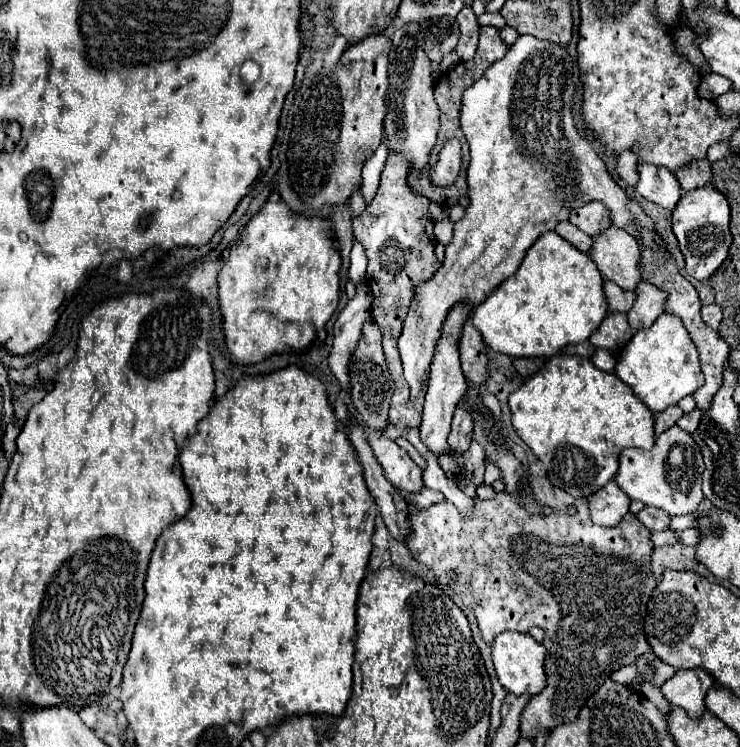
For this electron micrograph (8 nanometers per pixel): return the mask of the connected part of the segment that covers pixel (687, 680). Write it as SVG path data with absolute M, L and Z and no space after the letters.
M679 669L663 687L663 695L671 705L683 707L691 719L699 719L705 711L705 695L715 679L703 669Z

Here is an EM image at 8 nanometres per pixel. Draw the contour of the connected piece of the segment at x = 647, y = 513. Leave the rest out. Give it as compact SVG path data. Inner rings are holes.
M643 507L639 513L637 513L637 519L649 529L649 531L665 531L669 529L669 523L671 523L671 517L661 511L661 509L655 509L655 507Z

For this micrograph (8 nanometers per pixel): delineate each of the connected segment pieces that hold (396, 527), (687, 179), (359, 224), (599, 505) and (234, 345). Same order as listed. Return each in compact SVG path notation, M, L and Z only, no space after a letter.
M349 417L349 441L357 451L357 459L363 465L363 477L365 483L371 491L371 495L375 497L375 503L379 507L379 513L391 533L393 539L397 541L405 541L407 539L407 531L411 531L409 523L407 523L407 503L405 499L397 493L397 489L385 479L381 465L375 461L375 455L367 443L365 431L359 427L357 419Z
M701 159L701 161L693 161L685 167L681 167L675 173L675 177L677 177L683 191L693 191L693 189L705 187L707 183L711 183L713 169L711 169L711 163L707 159Z
M391 153L387 157L377 195L367 205L363 215L353 221L353 235L365 247L365 255L369 259L367 285L373 295L371 317L383 333L385 361L395 383L395 393L391 399L391 411L389 411L389 427L383 433L391 439L397 439L397 437L405 437L405 431L409 427L419 427L421 407L423 407L423 397L415 401L409 399L409 387L407 387L407 381L403 379L399 351L397 351L401 323L407 315L417 283L431 279L441 265L441 261L433 253L435 235L433 235L433 219L429 213L429 199L423 195L415 195L415 191L409 187L407 163L403 155Z
M609 481L605 487L601 487L599 491L595 491L589 497L591 519L597 525L613 527L629 511L629 503L631 503L631 499L627 499L627 495L621 491L621 487L615 481Z
M283 201L265 203L245 225L245 235L229 249L229 259L219 271L219 309L225 337L225 355L235 365L261 363L275 353L307 349L339 305L341 257L327 235L329 221L295 215Z

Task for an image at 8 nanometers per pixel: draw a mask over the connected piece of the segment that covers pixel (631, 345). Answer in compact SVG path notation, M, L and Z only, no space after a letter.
M671 313L659 315L653 327L641 329L633 335L617 361L615 375L627 383L653 413L677 405L683 397L693 395L705 383L699 367L699 353L681 319Z

